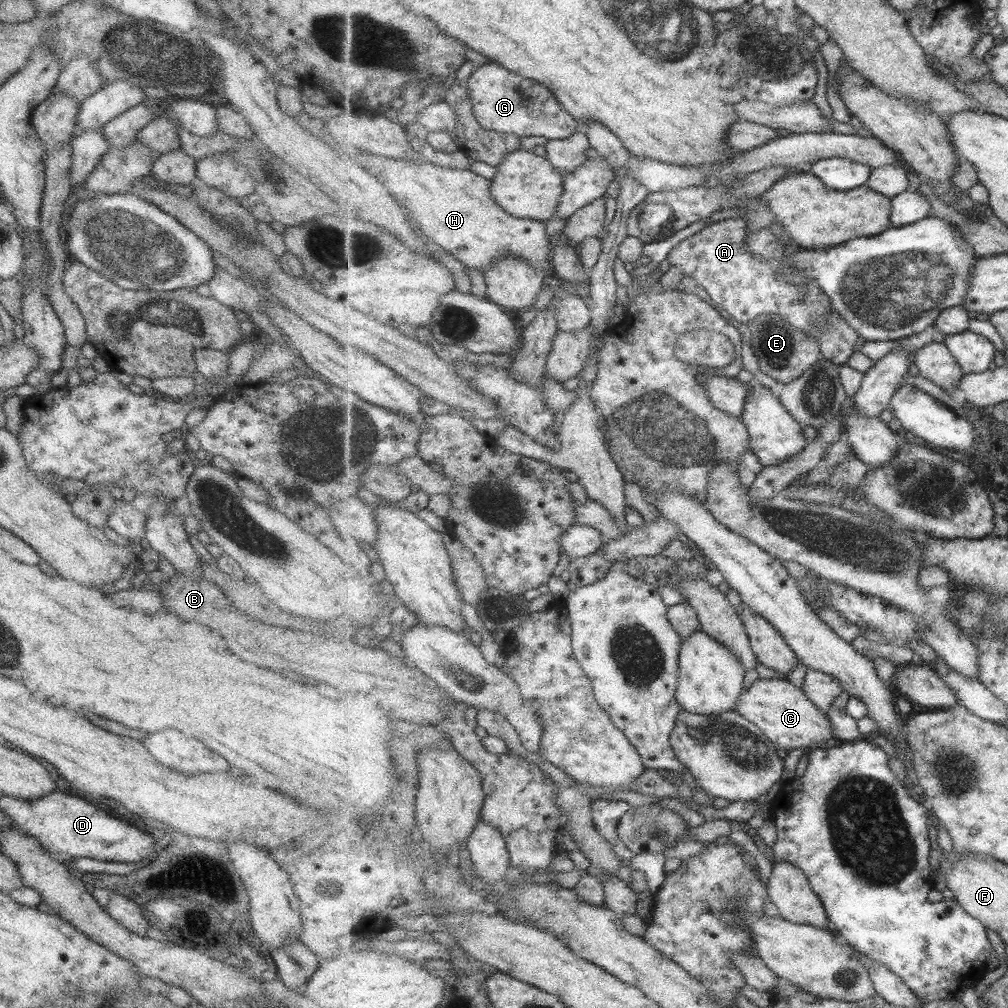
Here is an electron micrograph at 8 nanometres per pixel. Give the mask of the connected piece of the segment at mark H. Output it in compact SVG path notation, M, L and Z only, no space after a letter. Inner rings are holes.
M359 154L359 164L365 164L379 176L389 192L411 210L427 237L467 267L483 273L493 259L517 255L528 260L539 272L554 274L553 269L549 269L553 252L545 223L507 213L492 195L492 179L469 169L439 166L427 160Z

